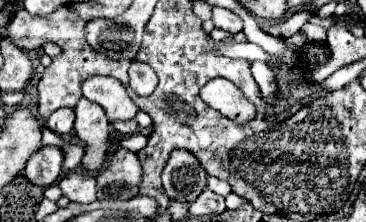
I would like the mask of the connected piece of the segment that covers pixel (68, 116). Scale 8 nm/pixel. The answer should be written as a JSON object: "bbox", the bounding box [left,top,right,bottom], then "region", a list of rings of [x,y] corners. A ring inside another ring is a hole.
{"bbox":[46,108,74,134],"region":[[[62,108],[56,110],[48,120],[46,126],[56,132],[56,134],[68,134],[74,128],[74,110],[72,108]]]}

